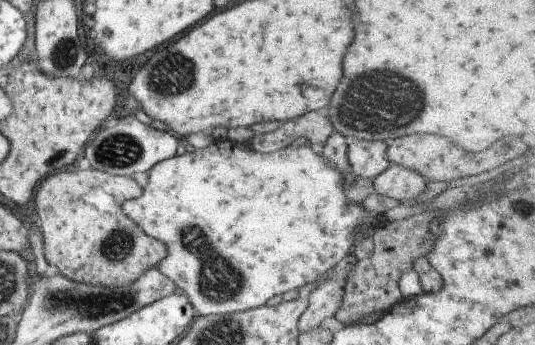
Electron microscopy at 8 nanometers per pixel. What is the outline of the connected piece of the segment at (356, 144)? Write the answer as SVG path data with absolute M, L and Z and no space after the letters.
M349 139L347 142L347 163L353 176L360 175L364 179L376 178L390 165L386 159L387 144L384 141L367 141L360 139Z

